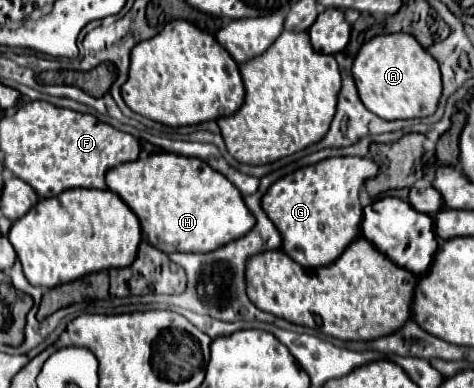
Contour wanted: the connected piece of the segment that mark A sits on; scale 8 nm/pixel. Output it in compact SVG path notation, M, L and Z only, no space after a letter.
M407 33L377 35L367 41L355 57L353 77L363 105L385 121L433 115L441 97L441 73L437 61Z

